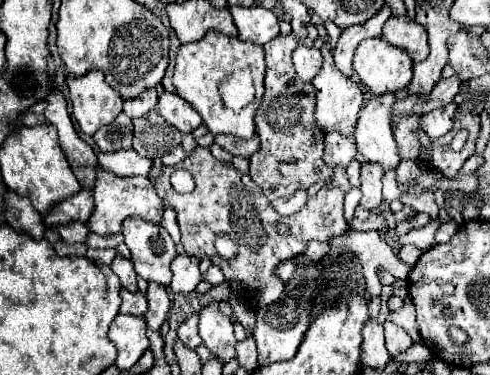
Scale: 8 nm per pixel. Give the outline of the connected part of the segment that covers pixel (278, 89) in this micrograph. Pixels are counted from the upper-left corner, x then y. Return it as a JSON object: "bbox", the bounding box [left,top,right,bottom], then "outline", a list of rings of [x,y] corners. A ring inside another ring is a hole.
{"bbox":[250,35,334,201],"outline":[[[278,35],[264,47],[266,51],[266,93],[264,101],[256,113],[256,133],[260,137],[260,151],[250,157],[250,177],[262,189],[262,193],[274,201],[278,197],[290,197],[300,189],[308,189],[318,181],[324,181],[334,175],[330,167],[322,163],[324,151],[324,135],[318,131],[314,123],[314,87],[312,83],[302,83],[296,79],[296,71],[292,65],[292,51],[294,51],[294,35]]]}

